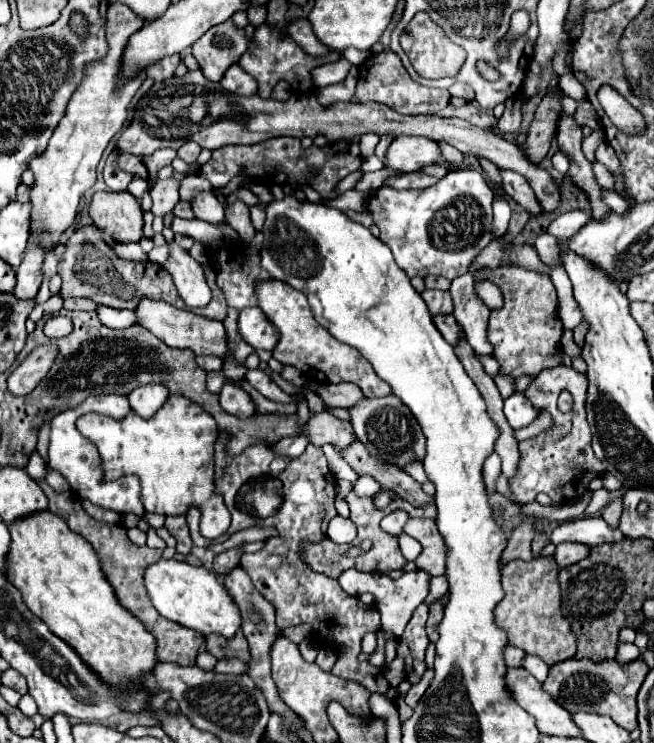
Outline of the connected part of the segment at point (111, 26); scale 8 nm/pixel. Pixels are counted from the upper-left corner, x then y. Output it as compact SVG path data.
M111 3L107 9L107 45L109 51L103 59L91 61L83 69L83 81L73 93L63 119L53 129L49 139L49 147L43 155L35 157L29 167L35 173L35 185L31 189L31 203L33 203L33 237L45 241L47 251L53 249L53 243L65 233L75 217L81 195L85 189L95 185L95 169L97 163L111 141L111 137L123 127L127 119L127 105L141 83L147 79L147 73L139 71L127 83L117 85L117 75L123 65L123 51L129 37L145 25L145 19L135 15L123 3Z

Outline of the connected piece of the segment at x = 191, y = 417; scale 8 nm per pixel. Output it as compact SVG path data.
M173 393L149 419L141 419L137 413L135 417L129 413L123 419L87 413L79 417L75 425L81 435L97 447L103 461L105 481L117 481L125 475L139 477L141 503L145 511L161 515L185 515L191 507L197 507L201 511L203 537L217 539L229 529L231 515L223 503L223 497L215 493L213 477L213 443L219 435L219 427L201 405L183 401L181 393Z

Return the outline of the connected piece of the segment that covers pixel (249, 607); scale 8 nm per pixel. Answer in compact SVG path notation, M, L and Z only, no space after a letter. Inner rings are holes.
M237 565L235 569L231 569L229 575L225 577L225 587L227 587L227 591L233 595L235 603L239 605L239 609L241 609L241 613L243 613L243 629L241 629L241 631L245 633L245 637L247 637L247 641L249 641L251 655L253 655L253 661L249 661L249 671L247 671L247 675L259 685L259 689L263 689L263 695L267 697L271 711L283 713L283 715L289 719L289 723L295 725L297 717L291 717L289 707L287 707L287 705L281 701L281 697L277 695L275 683L273 683L273 679L271 679L271 657L269 657L269 651L271 651L271 645L275 643L277 633L279 633L279 629L277 629L277 625L275 625L275 609L273 609L273 605L271 605L269 601L265 601L265 599L257 593L257 589L255 589L251 577L249 577L239 565Z

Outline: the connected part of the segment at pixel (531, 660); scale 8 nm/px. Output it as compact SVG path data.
M527 655L527 657L525 657L525 669L527 669L531 675L535 675L541 683L547 679L547 671L549 671L549 667L547 667L547 663L545 663L543 659L539 659L539 657Z

